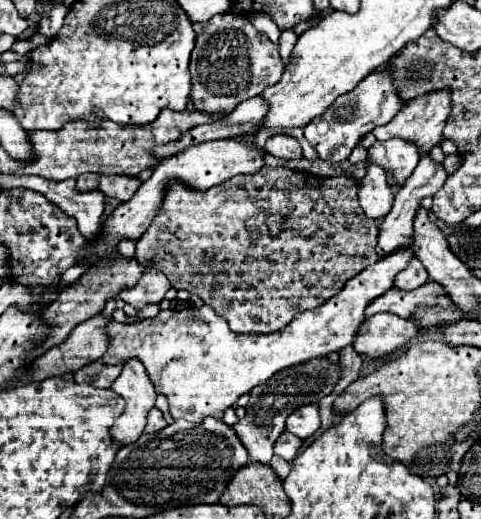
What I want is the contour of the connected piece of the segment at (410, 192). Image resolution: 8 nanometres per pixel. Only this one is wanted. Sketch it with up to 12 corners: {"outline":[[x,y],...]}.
{"outline":[[420,155],[380,225],[380,257],[408,245],[416,211],[436,195],[448,173]]}

